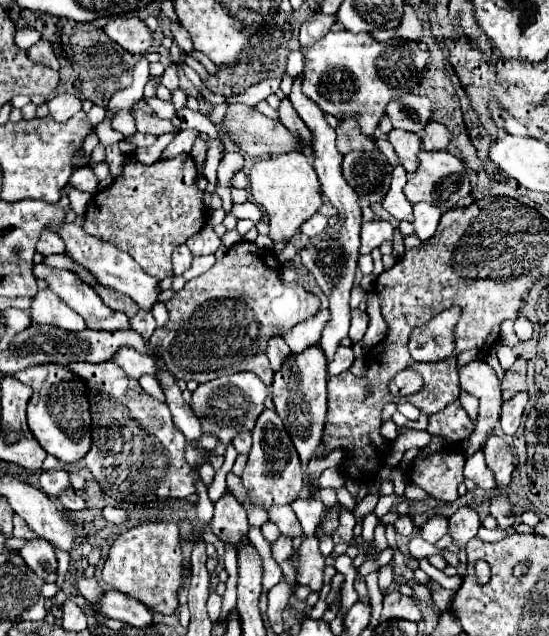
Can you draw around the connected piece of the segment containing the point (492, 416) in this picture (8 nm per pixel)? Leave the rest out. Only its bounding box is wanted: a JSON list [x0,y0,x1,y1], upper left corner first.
[458,359,502,457]

